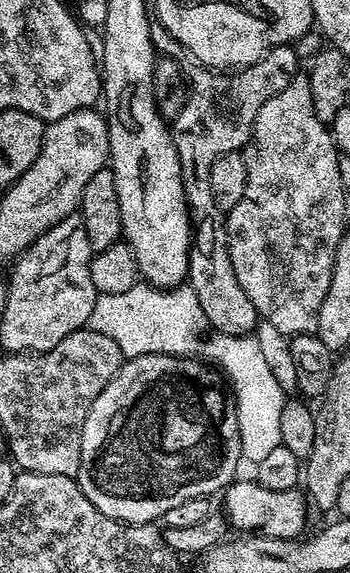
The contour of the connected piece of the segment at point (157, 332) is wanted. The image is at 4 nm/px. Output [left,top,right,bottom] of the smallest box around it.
[87,284,287,464]

